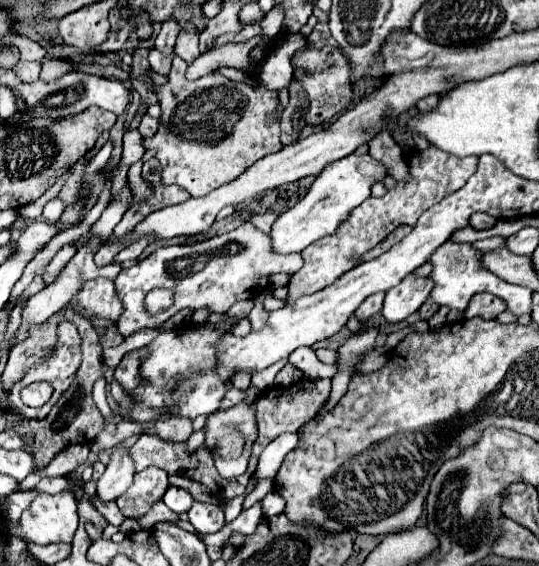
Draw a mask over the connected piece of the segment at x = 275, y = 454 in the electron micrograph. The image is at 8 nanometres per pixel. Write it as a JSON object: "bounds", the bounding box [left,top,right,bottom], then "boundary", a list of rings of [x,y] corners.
{"bounds":[253,433,297,483],"boundary":[[[283,433],[281,437],[277,437],[275,441],[271,441],[263,453],[261,453],[261,459],[259,459],[259,465],[257,465],[257,471],[253,475],[255,483],[263,481],[263,479],[273,479],[283,463],[283,457],[297,445],[297,435],[293,433]]]}

